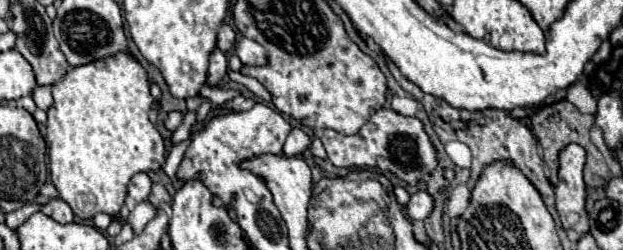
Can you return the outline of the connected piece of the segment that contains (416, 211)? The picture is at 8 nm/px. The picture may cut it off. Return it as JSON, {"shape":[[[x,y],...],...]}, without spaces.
{"shape":[[[417,191],[411,195],[411,201],[407,205],[407,215],[409,219],[423,221],[431,215],[433,207],[435,207],[435,199],[427,191]]]}

